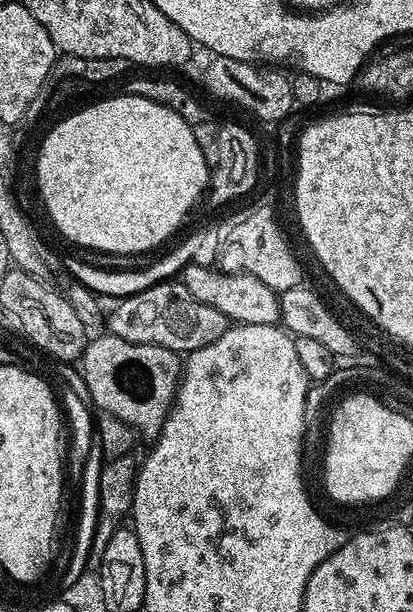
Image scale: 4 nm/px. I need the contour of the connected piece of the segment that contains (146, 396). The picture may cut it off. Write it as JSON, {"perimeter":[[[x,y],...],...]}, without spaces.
{"perimeter":[[[103,334],[89,341],[80,357],[80,373],[92,404],[107,416],[115,416],[135,433],[149,438],[161,432],[166,416],[174,405],[183,361],[179,353],[162,346],[142,345]]]}

